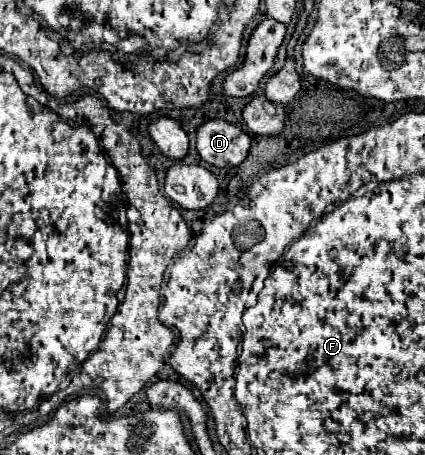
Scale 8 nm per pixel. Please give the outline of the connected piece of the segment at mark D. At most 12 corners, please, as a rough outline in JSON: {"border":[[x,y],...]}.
{"border":[[214,118],[198,126],[196,148],[212,166],[238,166],[250,136]]}

